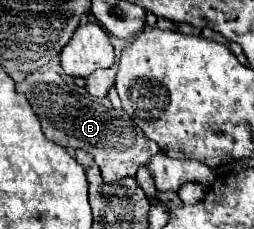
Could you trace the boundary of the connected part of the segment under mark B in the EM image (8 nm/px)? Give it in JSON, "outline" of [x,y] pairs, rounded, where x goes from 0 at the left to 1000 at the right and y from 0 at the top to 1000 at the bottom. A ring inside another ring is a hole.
{"outline":[[[142,306],[63,367],[63,402],[94,410],[150,507],[189,611],[244,646],[315,646],[346,664],[394,725],[409,795],[441,803],[496,769],[535,769],[535,742],[591,707],[630,664],[622,629],[583,611],[488,480],[417,472],[409,454],[315,410],[315,384],[276,376],[244,323],[213,306]]]}

